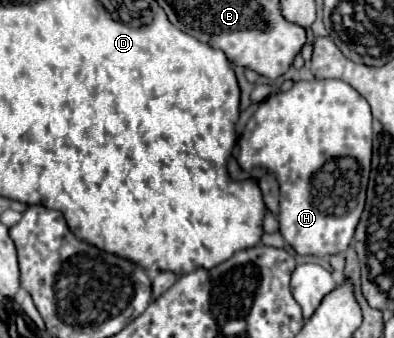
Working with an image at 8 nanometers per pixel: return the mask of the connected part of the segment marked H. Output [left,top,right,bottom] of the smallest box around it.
[239,80,371,256]

